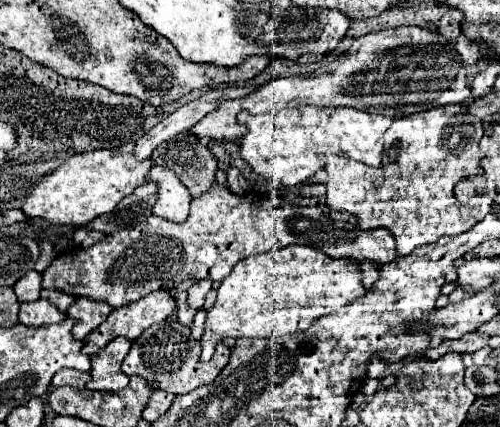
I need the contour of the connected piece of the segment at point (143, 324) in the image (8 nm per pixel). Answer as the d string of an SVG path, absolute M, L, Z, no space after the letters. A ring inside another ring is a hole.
M154 291L154 293L150 293L150 295L146 295L146 297L138 299L138 301L134 301L134 303L128 303L126 307L114 309L100 327L96 327L92 333L88 333L88 335L84 337L84 345L81 351L90 357L95 356L101 349L104 349L112 339L116 339L118 335L134 341L134 339L138 339L138 337L142 335L144 329L148 329L152 323L164 321L164 319L170 317L174 311L176 311L176 303L174 303L174 299L168 295L168 291Z

